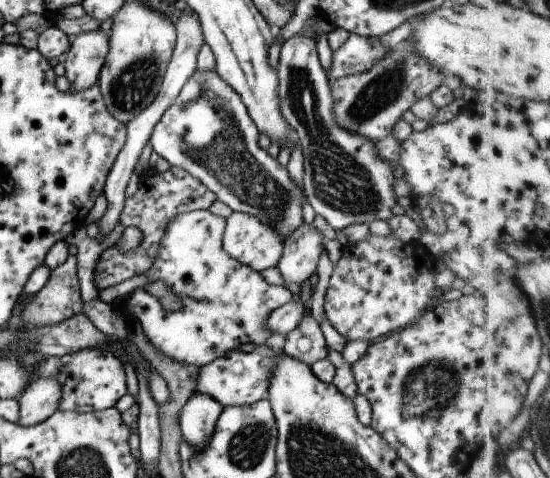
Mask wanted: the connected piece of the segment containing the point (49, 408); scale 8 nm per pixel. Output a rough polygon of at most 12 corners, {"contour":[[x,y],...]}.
{"contour":[[51,372],[27,383],[16,400],[20,427],[58,410],[62,387]]}

